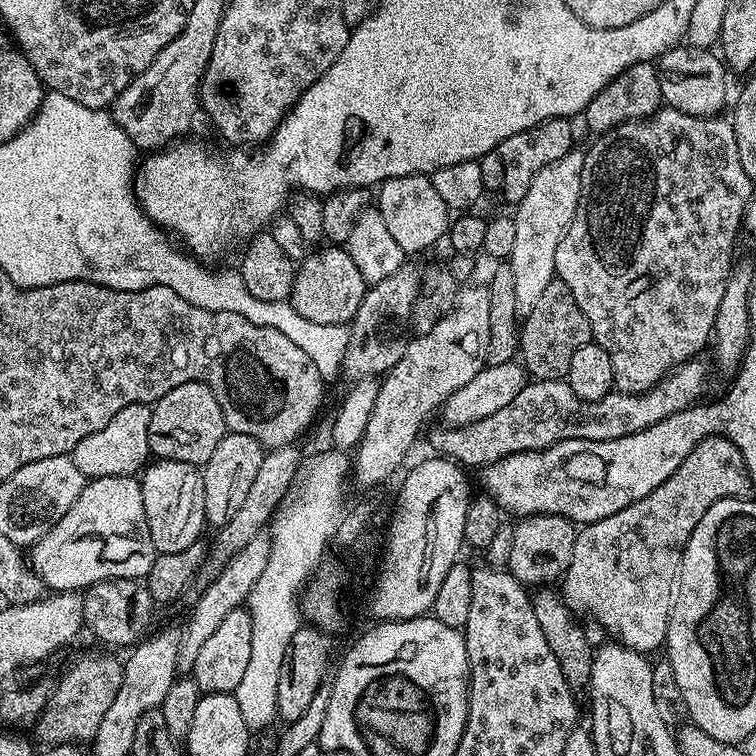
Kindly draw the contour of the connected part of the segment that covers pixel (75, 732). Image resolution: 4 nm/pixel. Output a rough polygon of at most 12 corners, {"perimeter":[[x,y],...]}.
{"perimeter":[[80,660],[35,721],[44,746],[91,742],[124,669]]}

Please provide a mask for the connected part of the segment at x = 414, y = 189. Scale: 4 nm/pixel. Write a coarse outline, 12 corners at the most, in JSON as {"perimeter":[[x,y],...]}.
{"perimeter":[[427,175],[389,178],[374,196],[405,254],[445,239],[450,209]]}

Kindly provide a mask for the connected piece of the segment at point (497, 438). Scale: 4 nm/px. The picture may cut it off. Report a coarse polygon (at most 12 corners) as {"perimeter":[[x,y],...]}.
{"perimeter":[[707,359],[645,392],[583,400],[532,380],[490,418],[440,426],[433,453],[469,469],[563,440],[638,434],[691,408]]}

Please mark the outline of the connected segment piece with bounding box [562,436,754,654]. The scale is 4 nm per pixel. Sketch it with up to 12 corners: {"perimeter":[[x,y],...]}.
{"perimeter":[[698,442],[662,486],[577,531],[565,603],[615,643],[668,639],[680,559],[754,482]]}

